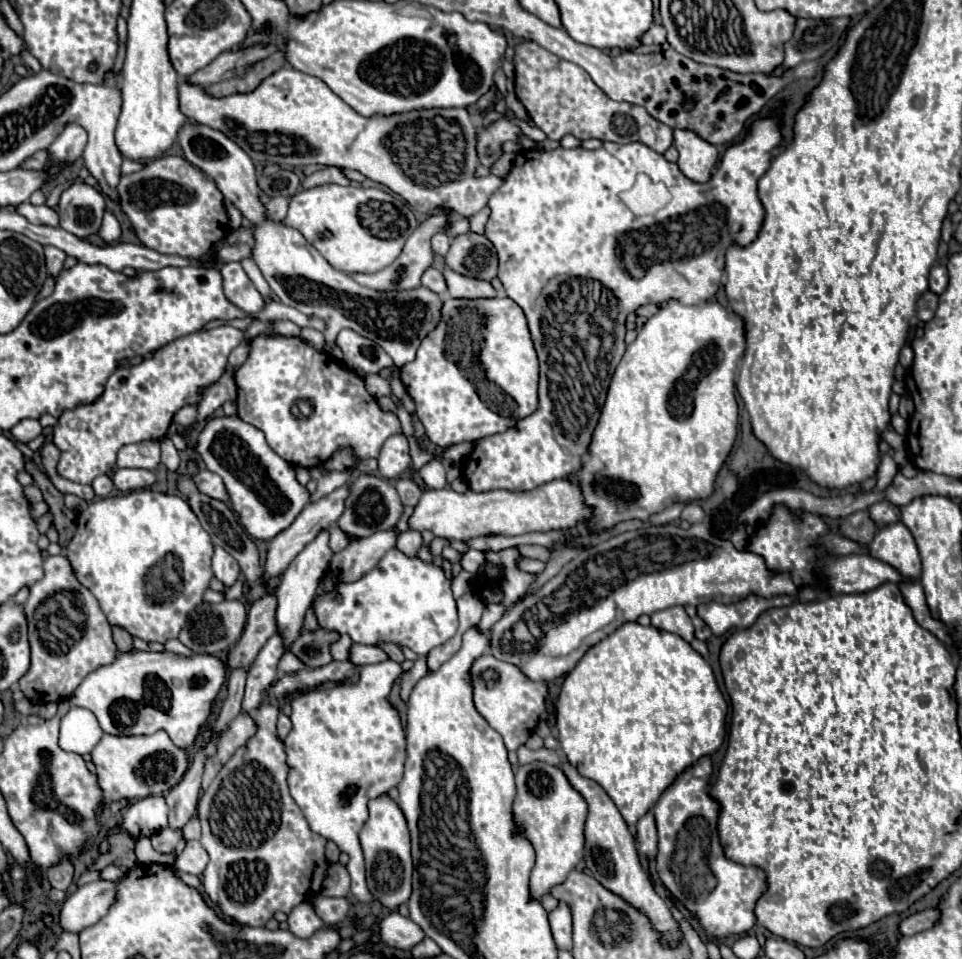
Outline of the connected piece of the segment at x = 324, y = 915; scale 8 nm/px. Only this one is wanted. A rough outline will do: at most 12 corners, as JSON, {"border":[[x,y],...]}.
{"border":[[317,895],[313,907],[325,925],[349,915],[345,897]]}

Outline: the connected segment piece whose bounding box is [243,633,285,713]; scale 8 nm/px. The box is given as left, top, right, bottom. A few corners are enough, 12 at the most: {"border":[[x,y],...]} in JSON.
{"border":[[275,633],[253,661],[243,711],[259,707],[285,653]]}

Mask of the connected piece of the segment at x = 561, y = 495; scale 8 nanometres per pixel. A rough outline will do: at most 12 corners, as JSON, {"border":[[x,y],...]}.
{"border":[[563,479],[531,491],[425,489],[409,527],[447,539],[589,517]]}

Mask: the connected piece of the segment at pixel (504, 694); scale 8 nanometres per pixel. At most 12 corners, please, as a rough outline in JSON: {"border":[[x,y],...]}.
{"border":[[485,653],[473,701],[517,751],[545,711],[547,683]]}

